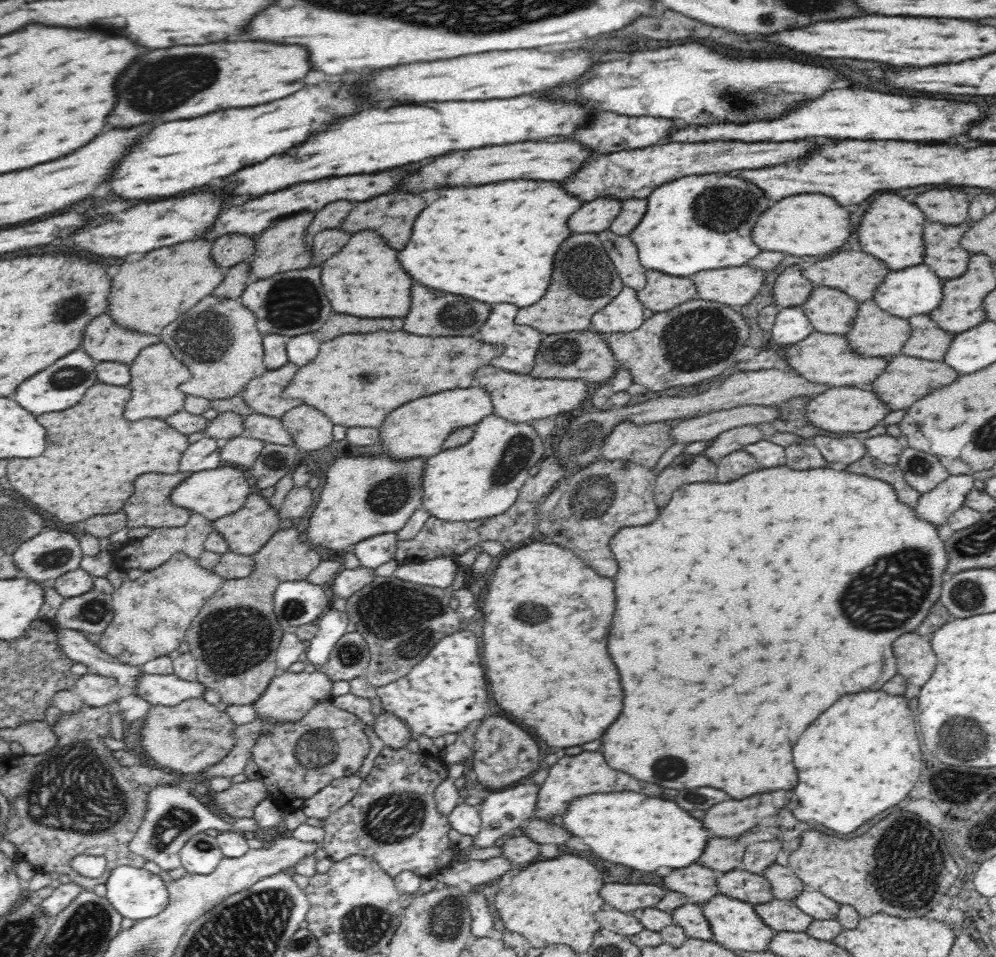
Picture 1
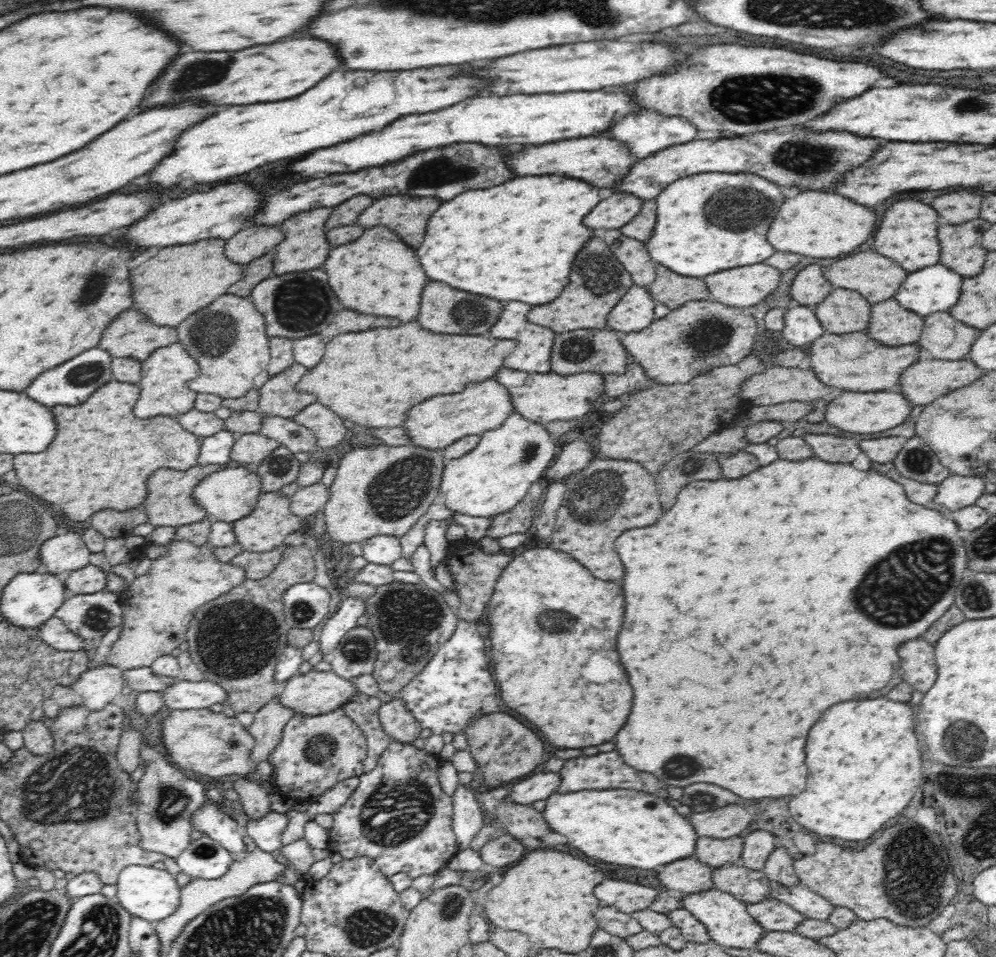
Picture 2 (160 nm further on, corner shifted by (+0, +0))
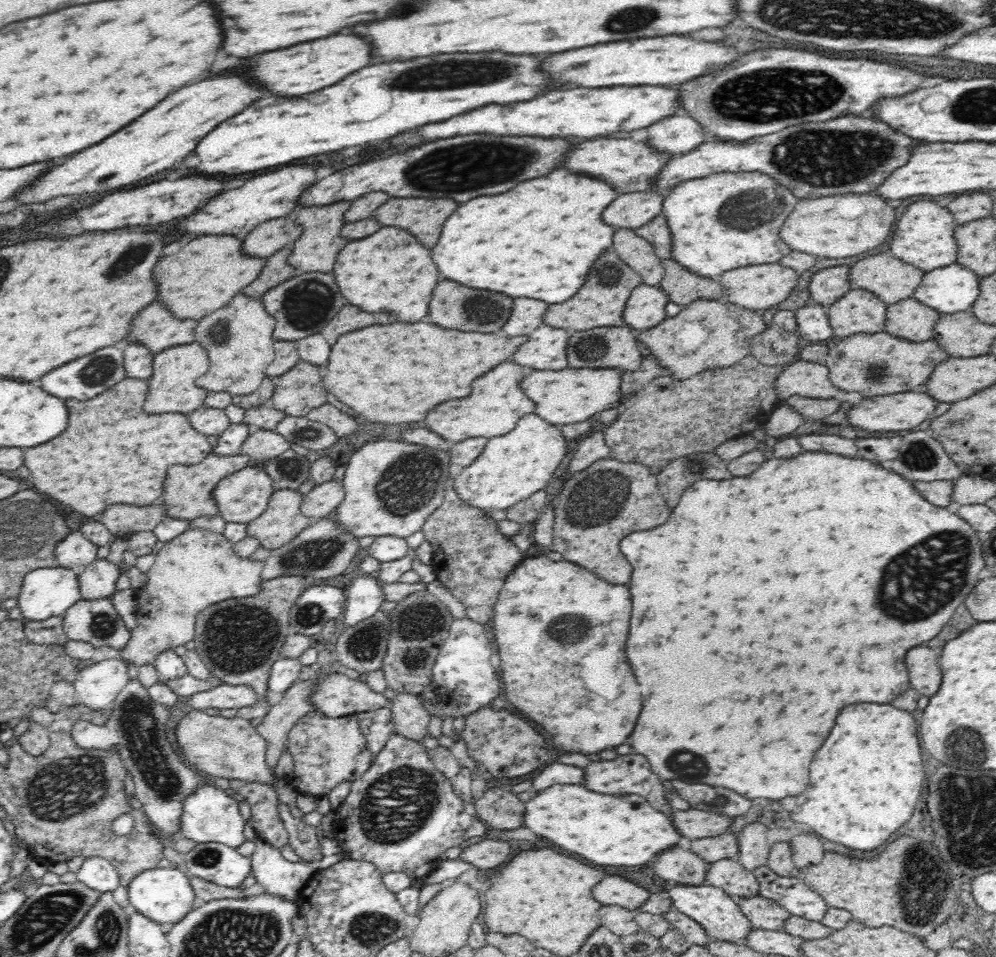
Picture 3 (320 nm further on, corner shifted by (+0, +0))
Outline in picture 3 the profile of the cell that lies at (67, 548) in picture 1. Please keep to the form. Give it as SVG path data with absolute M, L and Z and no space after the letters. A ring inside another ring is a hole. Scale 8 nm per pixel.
M72 531L55 548L58 567L88 566L97 559L98 547L81 532Z

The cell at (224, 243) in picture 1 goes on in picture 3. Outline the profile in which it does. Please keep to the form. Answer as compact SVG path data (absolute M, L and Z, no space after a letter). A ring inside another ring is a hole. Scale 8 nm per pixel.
M276 218L256 226L244 238L244 252L248 256L267 258L276 254L281 248L291 246L303 233L301 224L296 224L292 218Z

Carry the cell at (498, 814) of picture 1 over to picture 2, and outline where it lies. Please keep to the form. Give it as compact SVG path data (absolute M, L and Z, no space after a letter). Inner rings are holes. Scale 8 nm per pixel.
M544 771L536 773L512 786L512 791L506 797L510 802L530 804L536 800L545 800L560 786L559 772Z

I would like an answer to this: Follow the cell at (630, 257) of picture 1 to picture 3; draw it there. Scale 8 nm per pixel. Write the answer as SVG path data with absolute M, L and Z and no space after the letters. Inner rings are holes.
M618 230L614 234L612 248L630 268L640 274L644 284L659 286L664 279L662 259L655 253L652 244L634 230Z

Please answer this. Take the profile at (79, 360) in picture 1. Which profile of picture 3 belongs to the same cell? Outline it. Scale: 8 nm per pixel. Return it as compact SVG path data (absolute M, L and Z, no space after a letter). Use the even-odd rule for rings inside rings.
M102 348L94 354L82 356L78 360L72 360L52 372L48 372L40 380L42 390L46 390L52 396L58 398L76 398L76 400L90 400L98 396L102 390L118 384L120 380L126 378L125 355L118 348Z

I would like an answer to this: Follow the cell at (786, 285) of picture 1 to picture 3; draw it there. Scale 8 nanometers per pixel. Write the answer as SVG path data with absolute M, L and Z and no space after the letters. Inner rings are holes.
M850 265L825 269L812 278L809 292L815 304L829 306L853 288L852 269Z

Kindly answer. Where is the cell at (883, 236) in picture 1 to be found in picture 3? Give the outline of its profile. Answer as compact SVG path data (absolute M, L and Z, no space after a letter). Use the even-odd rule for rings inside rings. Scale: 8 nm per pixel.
M920 200L906 208L906 212L900 216L900 222L896 224L896 230L892 234L890 250L895 257L930 272L935 268L944 268L957 262L959 244L955 237L955 230L959 224L954 216L930 200Z

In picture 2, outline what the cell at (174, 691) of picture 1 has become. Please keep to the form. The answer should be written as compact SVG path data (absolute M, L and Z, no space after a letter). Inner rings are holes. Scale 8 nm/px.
M180 678L178 684L161 692L164 705L171 710L202 710L216 704L228 705L228 691L220 684L204 678L202 681L187 681Z

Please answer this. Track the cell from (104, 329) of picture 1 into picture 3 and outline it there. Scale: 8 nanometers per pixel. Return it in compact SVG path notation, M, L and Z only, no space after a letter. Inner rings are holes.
M154 302L134 318L128 340L145 344L155 355L176 345L197 342L195 330L198 322L198 320L186 318L176 320L168 312L168 308L164 308L164 304Z

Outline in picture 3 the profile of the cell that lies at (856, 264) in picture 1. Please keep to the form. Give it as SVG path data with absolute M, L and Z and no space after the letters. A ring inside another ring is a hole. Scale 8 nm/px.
M887 252L862 258L850 267L853 288L873 292L886 305L912 298L925 273Z

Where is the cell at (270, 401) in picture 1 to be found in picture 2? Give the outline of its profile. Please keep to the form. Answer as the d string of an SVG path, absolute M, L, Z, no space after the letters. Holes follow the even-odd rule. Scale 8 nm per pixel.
M294 363L284 372L270 377L259 389L259 412L267 417L293 419L296 414L316 402L316 395L300 392L297 386L309 368Z

